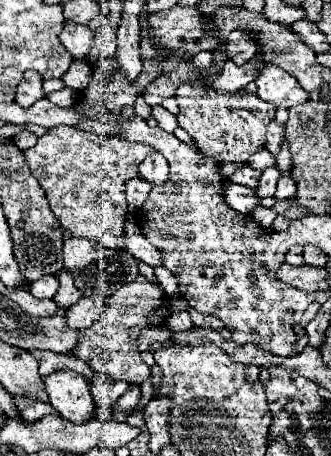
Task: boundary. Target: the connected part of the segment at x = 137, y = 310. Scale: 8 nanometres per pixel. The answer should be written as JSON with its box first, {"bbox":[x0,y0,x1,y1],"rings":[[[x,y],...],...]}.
{"bbox":[72,274,166,384],"rings":[[[140,274],[134,282],[122,286],[118,292],[104,300],[106,304],[102,316],[90,328],[78,330],[78,344],[74,346],[72,354],[84,360],[86,364],[94,366],[94,370],[108,372],[116,380],[124,380],[128,384],[142,384],[150,378],[150,368],[140,356],[138,338],[146,328],[152,328],[152,324],[148,324],[150,314],[164,312],[160,310],[166,304],[162,286]]]}

